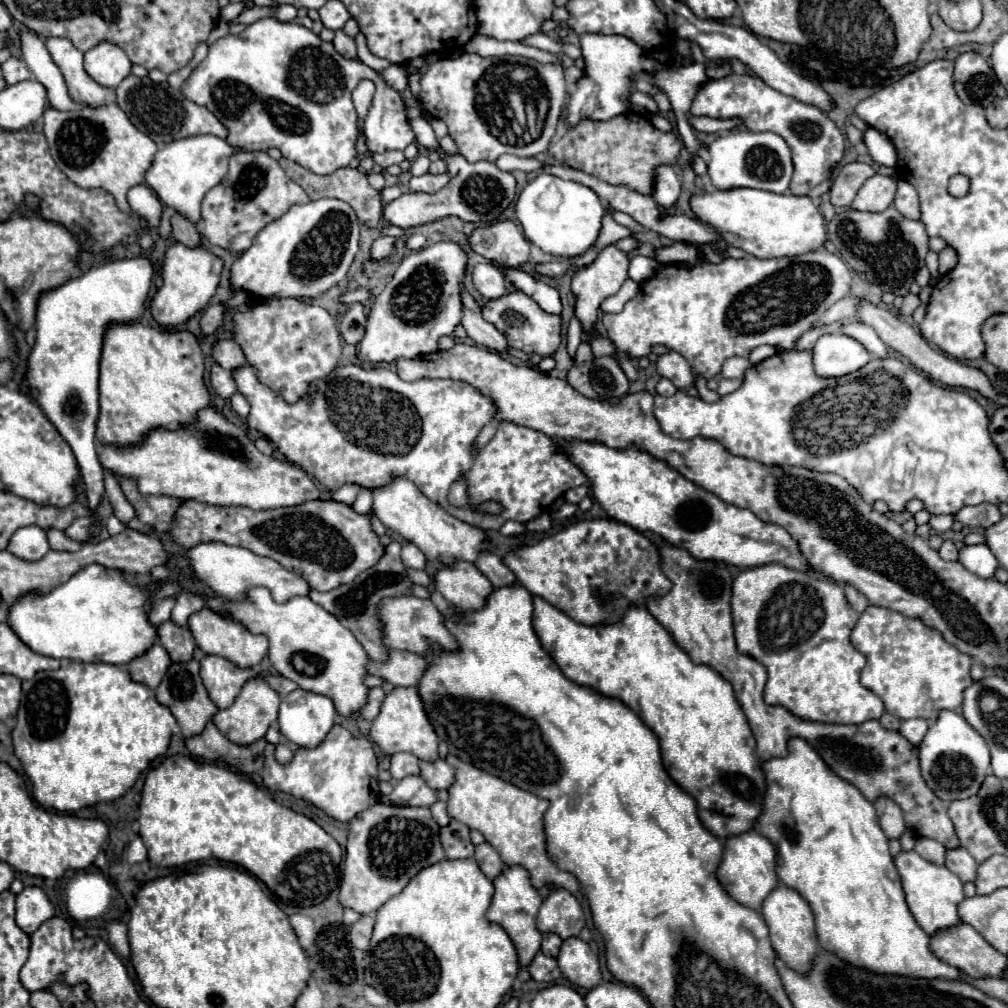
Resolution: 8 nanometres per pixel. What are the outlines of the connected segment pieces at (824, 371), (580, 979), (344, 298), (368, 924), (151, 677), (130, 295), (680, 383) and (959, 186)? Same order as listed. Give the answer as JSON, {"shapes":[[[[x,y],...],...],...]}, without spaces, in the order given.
{"shapes":[[[[826,334],[814,346],[814,372],[820,378],[838,378],[860,370],[872,360],[872,354],[854,338],[844,334]]],[[[580,938],[564,940],[560,954],[558,954],[558,966],[572,984],[586,988],[586,990],[594,988],[602,980],[596,954]]],[[[358,288],[358,290],[352,290],[352,292],[344,292],[340,296],[340,302],[364,302],[364,300],[370,300],[372,298],[372,292],[368,288]]],[[[360,916],[360,920],[350,930],[352,946],[356,946],[360,950],[368,950],[372,930],[374,930],[374,918],[372,916]]],[[[154,644],[152,650],[148,650],[144,656],[132,660],[128,664],[132,680],[148,686],[150,690],[156,690],[166,674],[166,670],[172,666],[172,660],[168,652],[164,652],[162,644]]],[[[124,258],[114,262],[104,262],[100,266],[92,266],[86,270],[80,278],[68,280],[68,284],[44,292],[44,296],[38,302],[38,314],[36,314],[36,344],[28,356],[26,376],[22,380],[24,392],[34,392],[32,398],[46,418],[56,426],[56,430],[62,434],[62,438],[70,444],[84,482],[88,508],[92,510],[92,526],[90,526],[90,538],[96,538],[102,530],[100,522],[96,520],[96,510],[104,498],[104,478],[102,478],[102,464],[98,460],[96,452],[96,422],[100,416],[100,392],[98,392],[98,372],[100,372],[100,356],[104,346],[104,334],[108,326],[112,324],[136,324],[140,316],[144,314],[144,302],[148,298],[148,290],[154,278],[154,268],[148,258]]],[[[666,352],[666,354],[658,356],[658,360],[656,360],[656,372],[662,378],[672,380],[676,384],[676,388],[680,388],[680,390],[684,390],[684,388],[688,388],[688,386],[694,384],[692,368],[684,360],[684,356],[680,356],[678,352]]],[[[954,176],[954,182],[950,184],[952,196],[964,196],[968,192],[968,178],[966,176]]]]}

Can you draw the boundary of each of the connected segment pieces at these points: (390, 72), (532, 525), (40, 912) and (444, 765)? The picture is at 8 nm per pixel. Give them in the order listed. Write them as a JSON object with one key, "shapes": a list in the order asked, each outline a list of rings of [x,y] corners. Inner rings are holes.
{"shapes":[[[[390,66],[390,68],[386,68],[386,70],[382,70],[380,72],[380,76],[384,78],[384,82],[390,86],[390,88],[394,88],[396,92],[404,92],[406,90],[406,86],[408,86],[408,72],[406,72],[406,68],[404,66]]],[[[540,514],[536,520],[530,520],[530,522],[526,522],[526,528],[530,530],[530,532],[546,532],[546,530],[550,530],[550,524],[552,524],[552,520],[550,520],[550,514]]],[[[26,886],[16,898],[16,924],[32,934],[40,928],[40,924],[54,916],[54,908],[42,888]]],[[[446,760],[420,762],[420,776],[434,790],[448,790],[456,778],[456,770]]]]}

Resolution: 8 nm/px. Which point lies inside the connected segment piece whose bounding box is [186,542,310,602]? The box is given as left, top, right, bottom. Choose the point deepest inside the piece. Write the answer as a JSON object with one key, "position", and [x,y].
{"position":[230,571]}

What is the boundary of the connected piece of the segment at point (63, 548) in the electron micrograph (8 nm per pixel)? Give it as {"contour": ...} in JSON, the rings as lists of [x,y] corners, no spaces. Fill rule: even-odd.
{"contour":[[[48,528],[46,534],[48,534],[48,542],[50,542],[50,548],[52,548],[52,550],[58,550],[58,552],[78,552],[80,546],[82,546],[80,542],[68,538],[62,530]]]}

